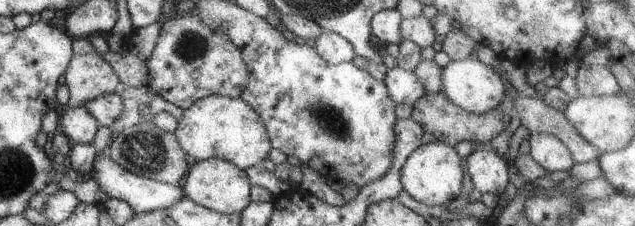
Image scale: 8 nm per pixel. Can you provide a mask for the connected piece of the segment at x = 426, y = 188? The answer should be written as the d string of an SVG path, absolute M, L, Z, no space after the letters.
M436 141L420 145L410 153L400 171L402 186L414 200L428 206L447 206L460 196L464 180L462 157L455 147Z

